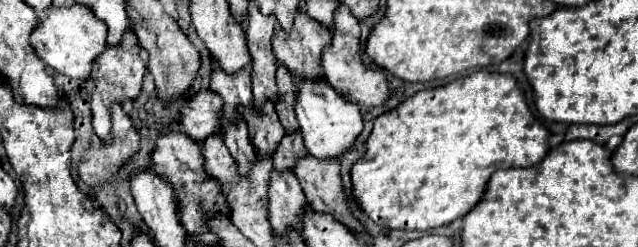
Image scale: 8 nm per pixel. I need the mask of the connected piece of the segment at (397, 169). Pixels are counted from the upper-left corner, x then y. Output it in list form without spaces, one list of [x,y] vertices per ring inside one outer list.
[[[476,71],[436,89],[418,91],[376,119],[366,157],[352,167],[354,197],[378,225],[402,231],[426,231],[464,217],[484,197],[494,171],[538,165],[550,151],[550,131],[530,111],[524,91],[510,73]]]

